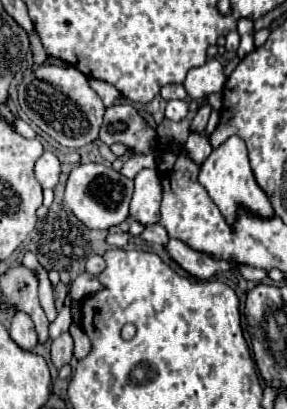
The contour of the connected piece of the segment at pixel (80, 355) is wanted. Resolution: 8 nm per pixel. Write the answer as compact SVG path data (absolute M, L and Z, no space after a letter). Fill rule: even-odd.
M73 323L69 333L75 339L75 359L85 359L91 353L91 341L89 341L87 333L81 329L79 323Z

